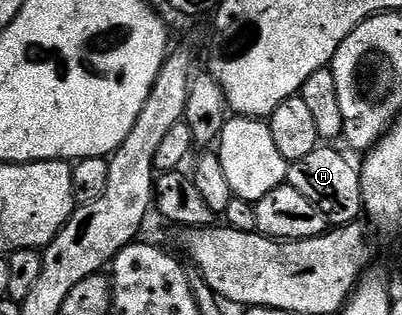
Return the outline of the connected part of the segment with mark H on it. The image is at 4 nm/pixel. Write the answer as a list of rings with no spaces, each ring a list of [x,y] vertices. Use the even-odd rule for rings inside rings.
[[[324,145],[287,168],[287,184],[296,187],[331,226],[353,224],[362,213],[361,178],[357,168],[334,147]]]

